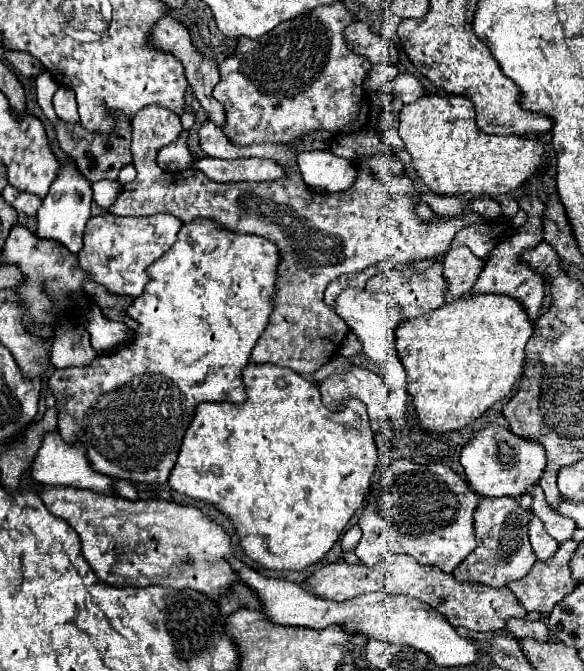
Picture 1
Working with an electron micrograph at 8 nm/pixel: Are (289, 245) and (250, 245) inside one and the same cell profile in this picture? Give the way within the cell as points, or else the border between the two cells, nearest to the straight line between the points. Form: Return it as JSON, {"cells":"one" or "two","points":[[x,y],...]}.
{"cells":"two","points":[[218,223],[229,231],[242,234],[252,233],[253,235],[264,237],[272,241],[280,249],[281,260],[277,285]]}

